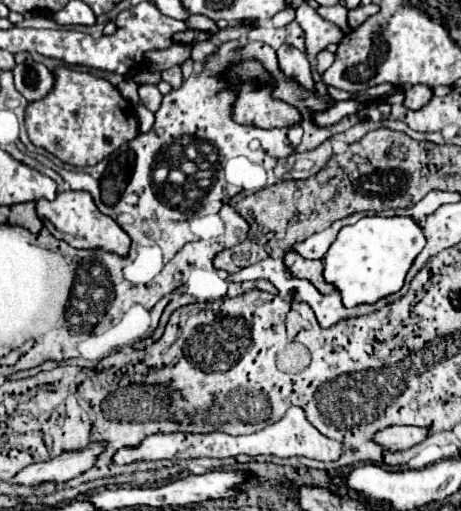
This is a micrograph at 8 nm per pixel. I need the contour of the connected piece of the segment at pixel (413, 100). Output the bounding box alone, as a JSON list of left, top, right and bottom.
[405,85,433,109]

